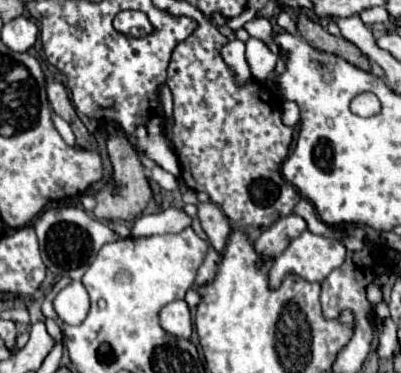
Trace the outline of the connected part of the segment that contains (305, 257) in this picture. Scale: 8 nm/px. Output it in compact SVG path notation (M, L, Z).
M304 230L304 232L302 232L298 238L294 238L294 240L290 242L290 246L274 260L274 264L272 264L272 268L270 268L270 274L268 274L268 284L270 284L272 290L276 290L276 288L282 284L284 276L288 276L288 274L296 274L296 276L300 276L300 278L304 278L304 280L308 280L308 282L322 282L334 268L342 266L344 258L346 258L346 248L344 248L342 242L338 242L336 238L316 236L316 234L308 232L308 230Z

